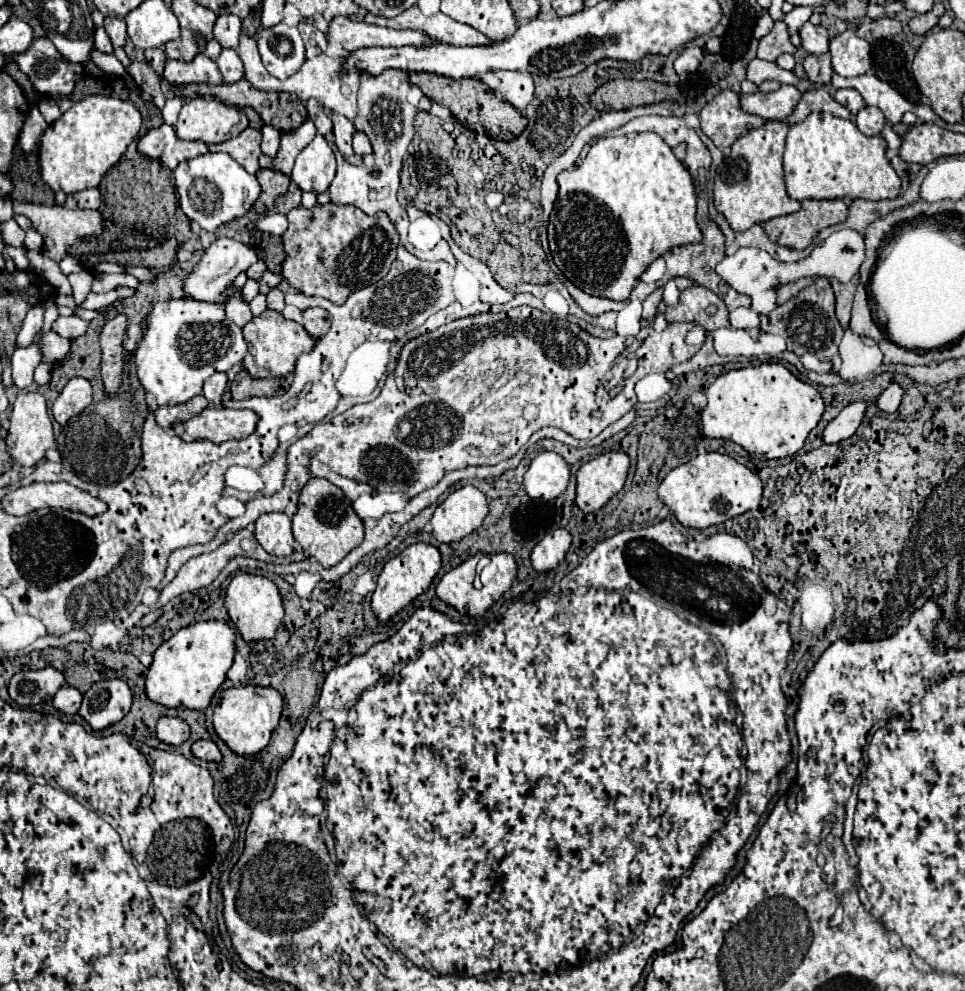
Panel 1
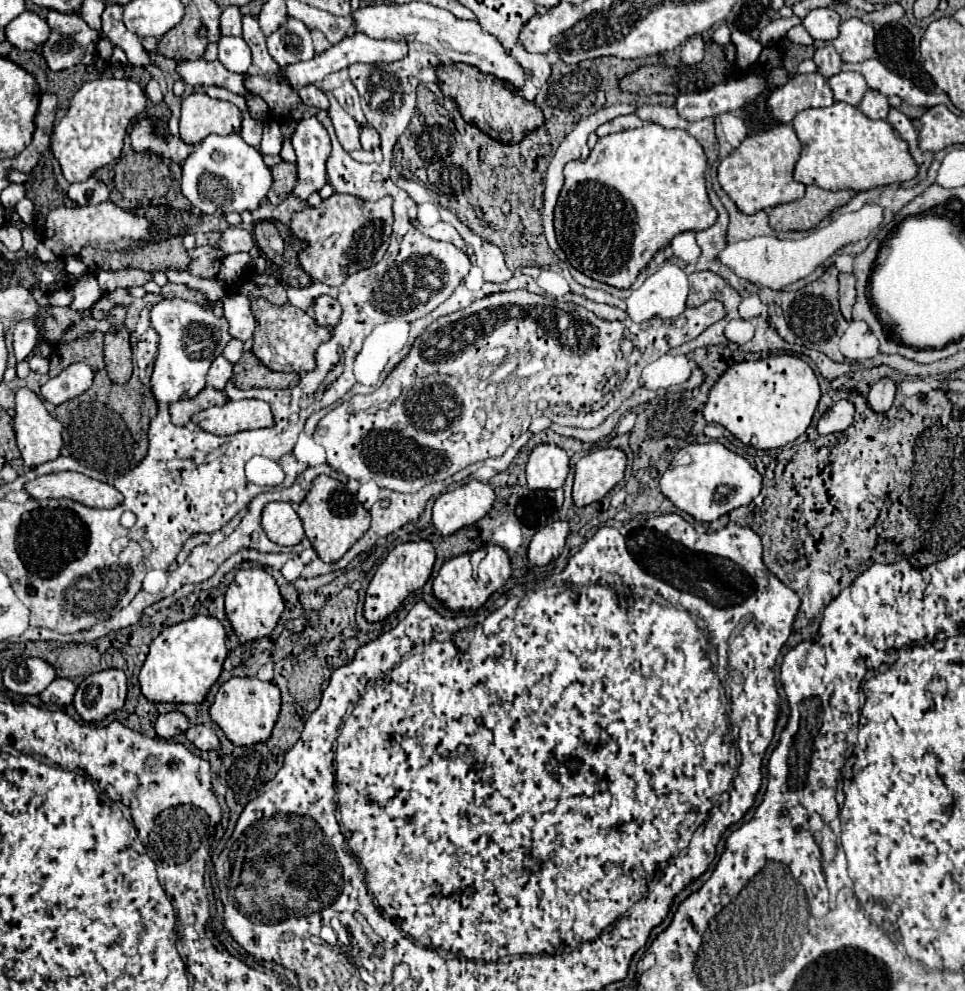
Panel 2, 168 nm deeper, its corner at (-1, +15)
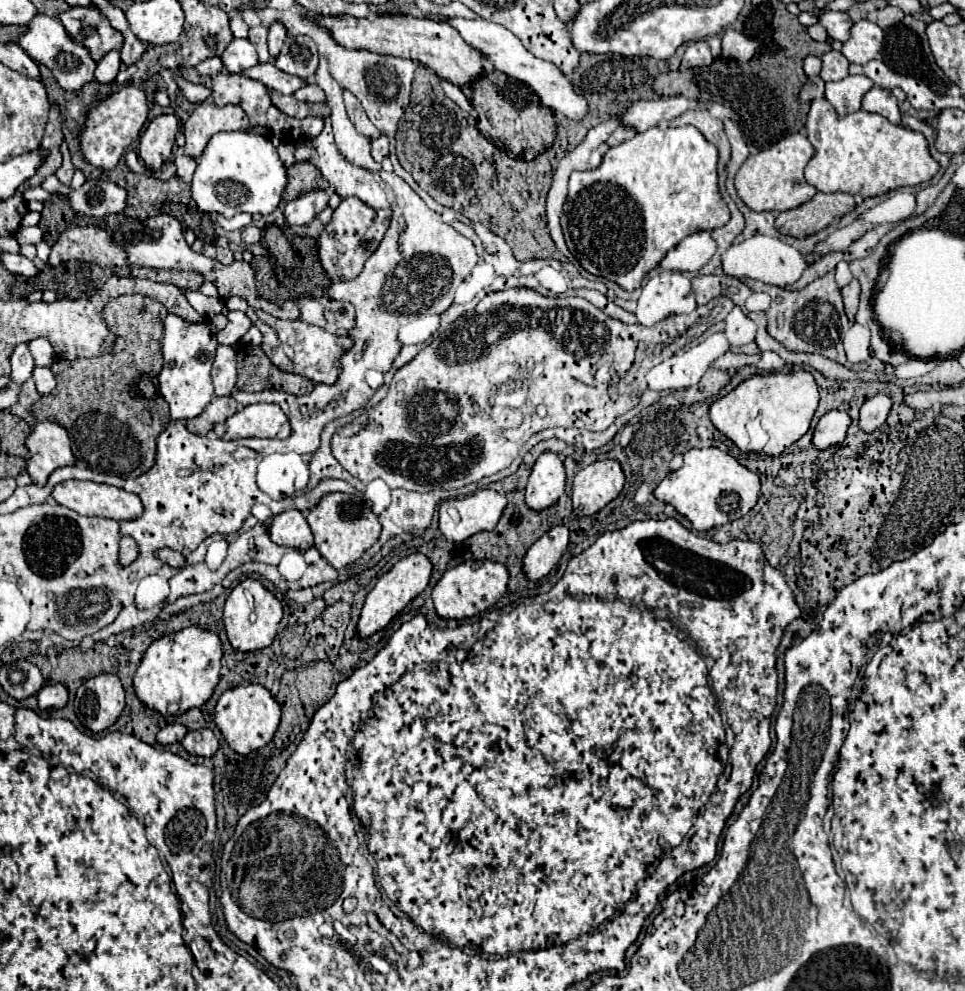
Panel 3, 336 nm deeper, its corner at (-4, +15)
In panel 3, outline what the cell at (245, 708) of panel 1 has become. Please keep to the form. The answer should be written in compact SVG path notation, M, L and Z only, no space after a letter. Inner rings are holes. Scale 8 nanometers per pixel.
M249 683L249 685L227 689L219 697L217 707L215 707L215 723L219 731L223 733L225 741L229 743L229 747L237 751L239 755L247 755L255 749L265 747L273 739L279 727L279 717L281 717L281 707L277 699L269 693L269 689L265 689L259 683Z

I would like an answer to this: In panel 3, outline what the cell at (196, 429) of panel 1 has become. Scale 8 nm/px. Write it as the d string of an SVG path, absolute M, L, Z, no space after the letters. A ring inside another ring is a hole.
M253 403L227 417L213 427L217 437L231 441L239 437L277 437L285 439L291 433L285 413L275 403Z

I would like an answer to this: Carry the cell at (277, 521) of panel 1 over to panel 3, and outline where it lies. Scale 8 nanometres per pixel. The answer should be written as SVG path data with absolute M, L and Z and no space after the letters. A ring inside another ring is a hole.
M289 509L275 515L269 527L269 535L277 545L283 545L283 547L293 547L293 549L313 547L311 529L305 517L297 509Z

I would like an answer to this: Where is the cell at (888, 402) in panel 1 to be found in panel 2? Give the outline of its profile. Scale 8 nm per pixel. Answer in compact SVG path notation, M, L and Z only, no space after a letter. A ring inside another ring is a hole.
M882 379L878 381L876 385L870 387L870 393L868 393L868 407L876 413L886 413L890 407L892 407L892 401L894 401L894 395L896 395L896 385L894 381L890 379Z

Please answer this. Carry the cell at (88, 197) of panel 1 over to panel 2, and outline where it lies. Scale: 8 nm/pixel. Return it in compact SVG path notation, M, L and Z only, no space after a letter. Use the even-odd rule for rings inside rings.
M92 177L84 183L70 185L66 195L68 195L68 199L72 199L78 205L96 205L96 203L102 203L102 201L110 199L108 187L104 183L92 179Z

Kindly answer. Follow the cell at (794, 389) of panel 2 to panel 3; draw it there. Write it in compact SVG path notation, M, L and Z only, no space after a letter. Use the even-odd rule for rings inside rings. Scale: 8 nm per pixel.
M807 369L791 371L787 375L751 375L749 379L741 381L731 393L715 399L709 407L709 417L711 423L741 451L779 455L807 433L817 403L819 389Z

